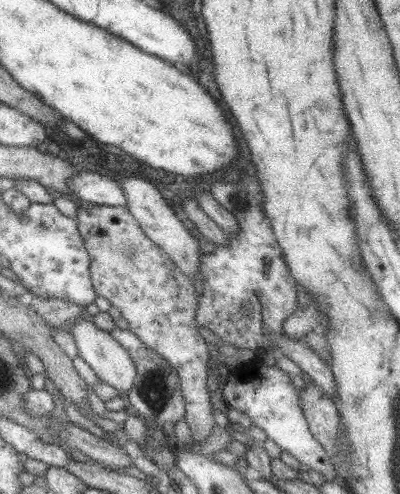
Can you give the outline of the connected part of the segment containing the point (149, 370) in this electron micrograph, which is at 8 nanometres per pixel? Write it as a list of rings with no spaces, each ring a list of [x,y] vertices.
[[[114,326],[110,329],[109,334],[126,350],[130,359],[134,362],[134,383],[129,391],[124,394],[128,397],[130,407],[138,413],[138,417],[160,428],[166,423],[174,425],[177,421],[180,421],[185,409],[176,372],[155,351],[147,349],[128,328],[120,329]]]

